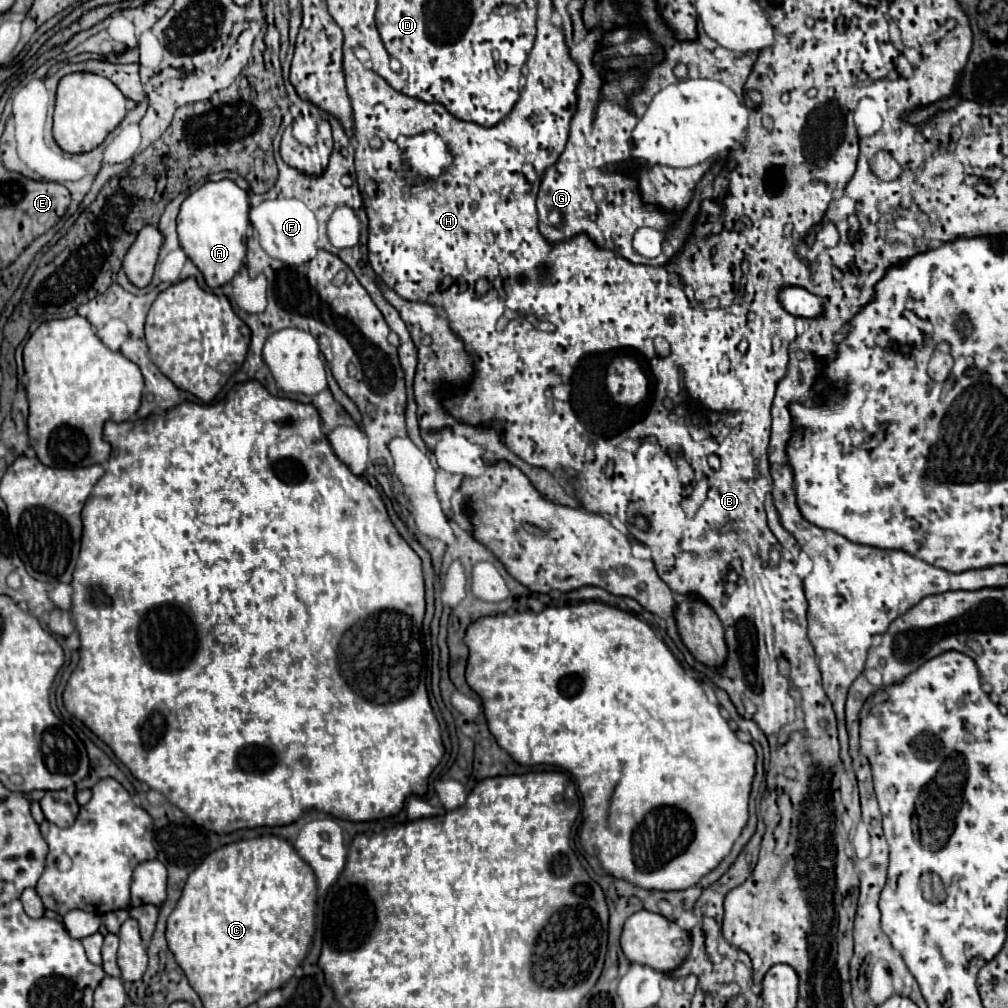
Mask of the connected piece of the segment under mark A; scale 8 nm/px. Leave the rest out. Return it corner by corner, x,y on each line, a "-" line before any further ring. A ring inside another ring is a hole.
223,179
217,183
209,181
183,201
183,209
179,209
179,245
203,273
207,287
215,289
229,283
241,269
247,251
247,227
247,193
239,189
231,179

